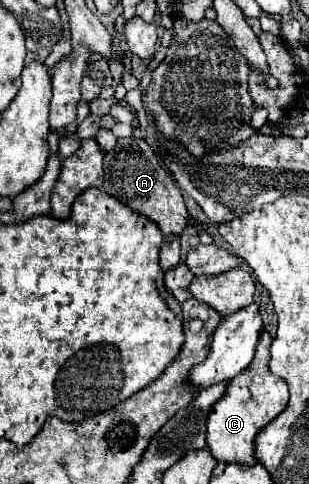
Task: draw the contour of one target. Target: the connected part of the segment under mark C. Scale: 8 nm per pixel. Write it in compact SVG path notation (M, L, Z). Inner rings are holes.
M261 331L255 359L249 363L249 367L243 373L233 377L225 395L209 411L207 447L217 461L253 467L257 463L257 459L255 459L257 433L261 433L261 429L265 429L273 419L277 419L277 415L287 407L289 389L287 389L285 381L281 381L281 377L269 373L271 341L273 341L271 335L267 331Z

